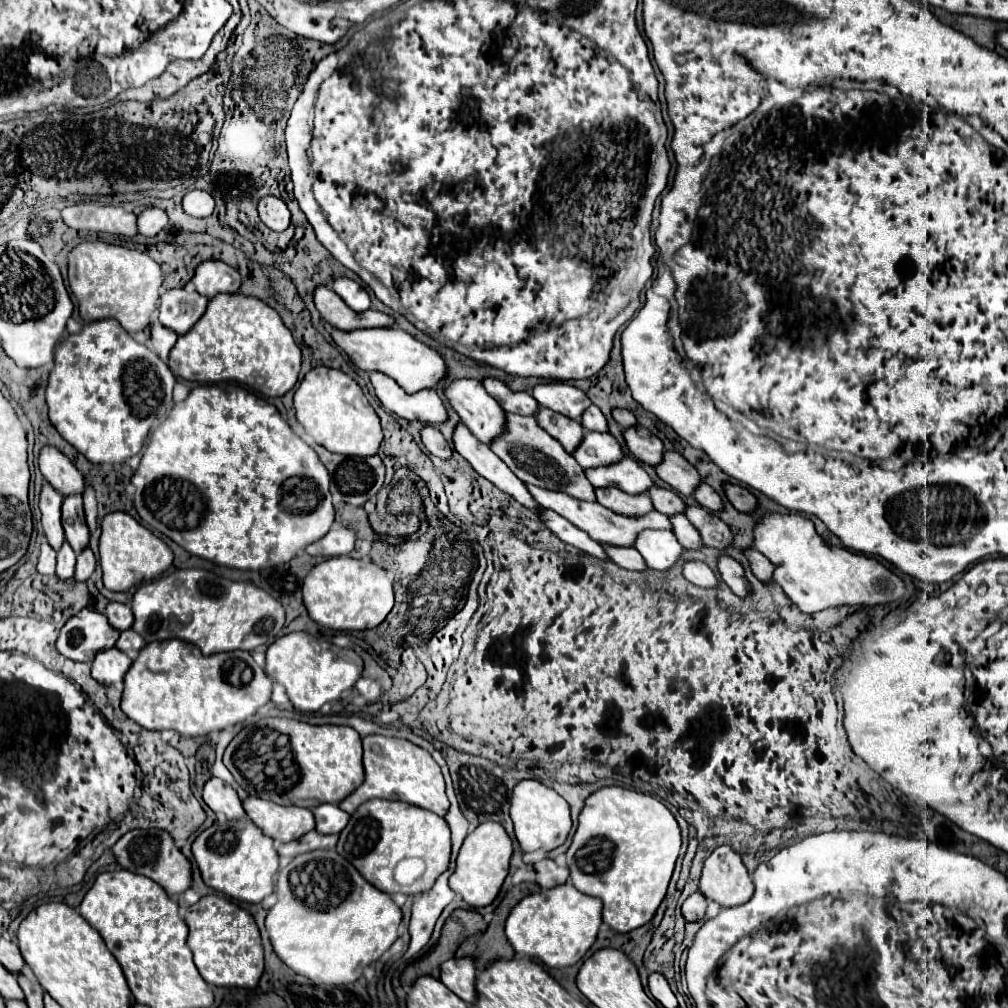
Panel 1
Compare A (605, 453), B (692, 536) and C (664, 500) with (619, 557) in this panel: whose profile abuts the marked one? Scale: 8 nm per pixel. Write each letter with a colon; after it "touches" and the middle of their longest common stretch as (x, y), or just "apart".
A: apart
B: apart
C: apart

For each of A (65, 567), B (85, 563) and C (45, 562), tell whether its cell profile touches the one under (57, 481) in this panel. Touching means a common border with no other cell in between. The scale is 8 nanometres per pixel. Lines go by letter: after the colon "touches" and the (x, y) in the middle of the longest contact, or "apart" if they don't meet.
A: apart
B: apart
C: apart

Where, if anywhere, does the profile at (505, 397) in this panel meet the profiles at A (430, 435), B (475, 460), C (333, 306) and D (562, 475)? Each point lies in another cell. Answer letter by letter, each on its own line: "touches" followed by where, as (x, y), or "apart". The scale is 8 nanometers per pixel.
A: apart
B: apart
C: apart
D: touches (519, 414)

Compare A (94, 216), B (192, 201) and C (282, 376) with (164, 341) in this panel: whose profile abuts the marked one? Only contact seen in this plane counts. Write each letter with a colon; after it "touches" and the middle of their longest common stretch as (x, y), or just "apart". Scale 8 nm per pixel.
A: apart
B: apart
C: touches (171, 349)

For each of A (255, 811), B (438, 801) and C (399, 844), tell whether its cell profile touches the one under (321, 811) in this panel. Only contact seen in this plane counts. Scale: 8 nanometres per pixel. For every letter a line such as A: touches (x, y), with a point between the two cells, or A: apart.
A: touches (313, 817)
B: touches (343, 810)
C: touches (345, 824)

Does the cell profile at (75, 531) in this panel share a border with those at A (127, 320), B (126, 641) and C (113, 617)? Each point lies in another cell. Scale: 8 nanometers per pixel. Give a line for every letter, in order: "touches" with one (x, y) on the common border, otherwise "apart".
A: apart
B: apart
C: apart

